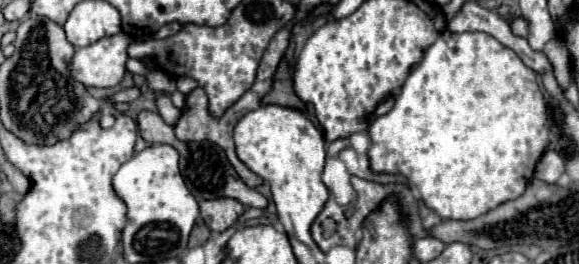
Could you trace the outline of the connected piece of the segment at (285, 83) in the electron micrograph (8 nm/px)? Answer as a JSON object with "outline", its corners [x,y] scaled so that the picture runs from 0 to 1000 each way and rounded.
{"outline":[[[485,231],[482,261],[475,277],[472,337],[465,345],[465,360],[458,360],[454,390],[458,398],[461,390],[475,390],[475,398],[503,405],[503,413],[513,413],[513,420],[523,420],[527,428],[527,390],[506,345],[506,299],[503,299],[503,277],[499,277],[496,231]]]}

